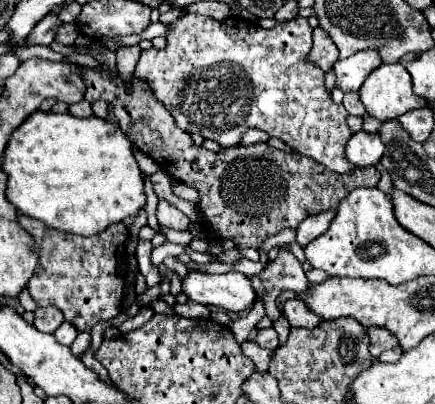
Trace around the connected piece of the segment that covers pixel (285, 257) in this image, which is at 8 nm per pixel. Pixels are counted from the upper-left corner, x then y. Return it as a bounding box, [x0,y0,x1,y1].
[248,251,308,323]

